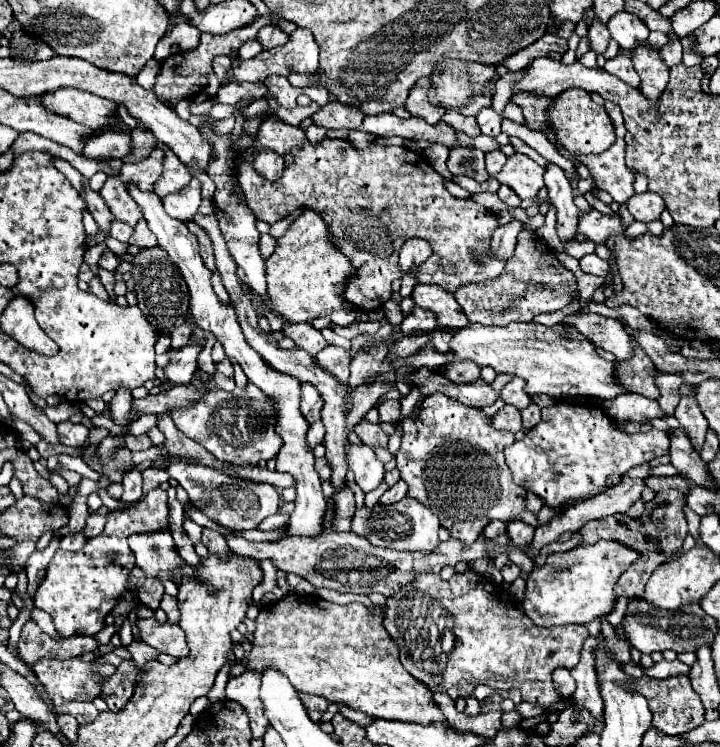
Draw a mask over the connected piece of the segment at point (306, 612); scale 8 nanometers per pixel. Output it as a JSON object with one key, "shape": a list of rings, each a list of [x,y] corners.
{"shape":[[[290,593],[282,597],[280,601],[260,609],[256,617],[256,631],[252,641],[254,647],[250,655],[246,655],[248,669],[262,671],[264,667],[276,667],[290,679],[296,691],[320,695],[328,699],[330,703],[344,703],[352,707],[354,711],[362,711],[370,717],[410,721],[420,725],[440,723],[444,727],[450,727],[440,707],[434,703],[432,691],[428,689],[428,685],[414,679],[402,667],[398,659],[398,645],[392,641],[392,637],[382,625],[382,611],[384,611],[384,605],[376,605],[374,609],[368,609],[362,603],[334,605],[314,595]]]}

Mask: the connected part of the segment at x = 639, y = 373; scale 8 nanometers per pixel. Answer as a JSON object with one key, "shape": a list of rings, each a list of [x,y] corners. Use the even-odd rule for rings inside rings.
{"shape":[[[634,341],[634,357],[630,361],[620,361],[618,363],[618,377],[622,377],[622,385],[626,385],[632,393],[644,395],[648,399],[658,399],[658,385],[656,385],[656,367],[650,361],[650,357],[646,357],[646,353],[642,353],[642,349],[638,349],[636,341]]]}

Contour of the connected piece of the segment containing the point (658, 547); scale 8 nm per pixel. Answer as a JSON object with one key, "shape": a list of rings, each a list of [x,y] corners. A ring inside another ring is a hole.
{"shape":[[[666,489],[666,491],[658,493],[654,497],[654,501],[646,503],[646,509],[644,509],[642,517],[638,517],[638,519],[630,519],[624,513],[616,513],[610,517],[594,519],[580,529],[580,535],[582,535],[580,543],[594,543],[598,539],[614,539],[614,541],[622,541],[624,545],[630,545],[632,549],[638,549],[642,553],[642,557],[638,561],[634,561],[634,565],[630,565],[630,569],[626,569],[626,573],[622,573],[622,577],[618,581],[618,589],[616,589],[618,597],[622,597],[622,595],[632,597],[632,599],[640,597],[652,571],[660,563],[664,563],[664,559],[668,555],[672,555],[678,547],[682,547],[682,543],[688,535],[684,507],[686,507],[686,495],[676,489]],[[658,521],[662,521],[664,527],[658,527]]]}

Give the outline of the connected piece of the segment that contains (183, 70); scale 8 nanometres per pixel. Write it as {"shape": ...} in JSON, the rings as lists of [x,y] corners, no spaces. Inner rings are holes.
{"shape":[[[270,11],[268,15],[258,15],[254,17],[252,23],[240,27],[240,29],[234,29],[234,31],[228,31],[224,35],[210,35],[210,33],[202,33],[200,35],[200,43],[196,49],[192,51],[186,51],[186,53],[176,53],[176,55],[170,55],[162,61],[160,65],[160,71],[156,75],[156,83],[152,87],[152,91],[156,93],[156,97],[168,105],[170,109],[174,109],[180,101],[184,99],[192,99],[194,95],[198,95],[202,89],[206,89],[208,85],[208,75],[212,73],[212,59],[216,55],[228,55],[232,51],[238,51],[246,41],[254,41],[258,39],[258,31],[270,23],[276,23],[280,21],[280,13],[274,13]]]}

